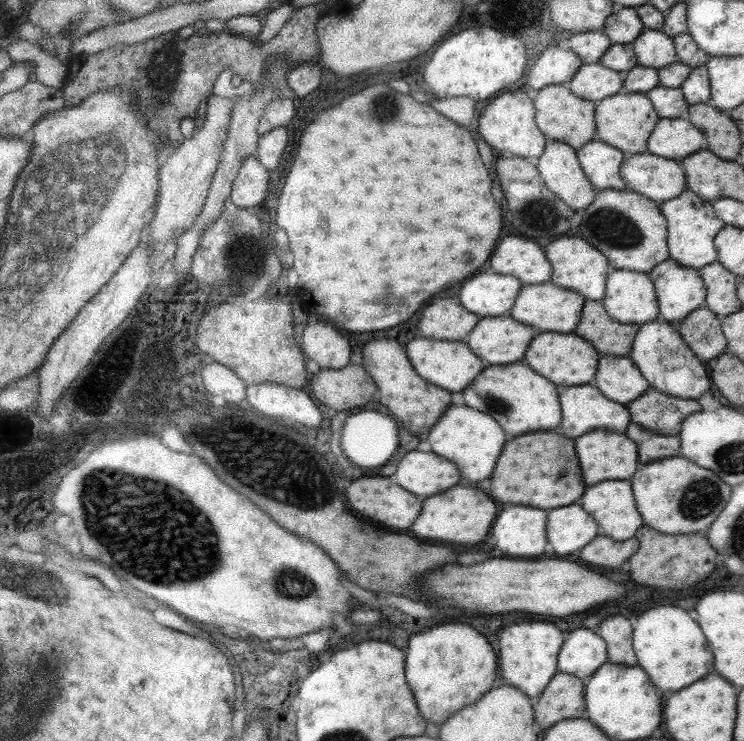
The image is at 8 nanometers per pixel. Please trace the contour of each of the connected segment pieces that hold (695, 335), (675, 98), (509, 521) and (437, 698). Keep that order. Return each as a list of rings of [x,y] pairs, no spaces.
[[[701,306],[679,321],[679,334],[694,354],[703,360],[714,360],[725,352],[727,341],[721,332],[718,315]]]
[[[657,85],[646,93],[651,101],[657,117],[685,117],[688,102],[683,98],[680,88],[665,88]]]
[[[507,506],[503,508],[491,534],[495,546],[509,556],[539,556],[543,552],[545,540],[545,516],[547,510],[525,508],[525,506]]]
[[[441,624],[409,638],[405,654],[405,678],[415,694],[421,716],[443,724],[459,708],[479,700],[497,676],[497,656],[483,634],[467,624]]]

